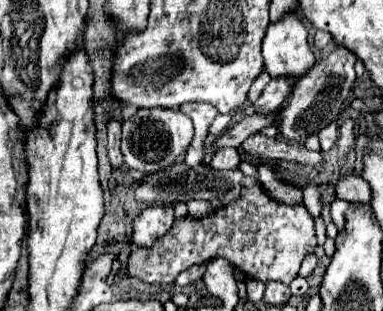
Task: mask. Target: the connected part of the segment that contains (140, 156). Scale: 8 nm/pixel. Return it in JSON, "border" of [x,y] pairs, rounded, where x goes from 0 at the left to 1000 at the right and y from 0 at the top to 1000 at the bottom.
{"border":[[[426,344],[363,350],[347,376],[326,383],[316,408],[321,408],[316,492],[326,505],[326,531],[379,563],[446,537],[473,498],[483,498],[504,447],[499,383],[457,350],[426,350]]]}

